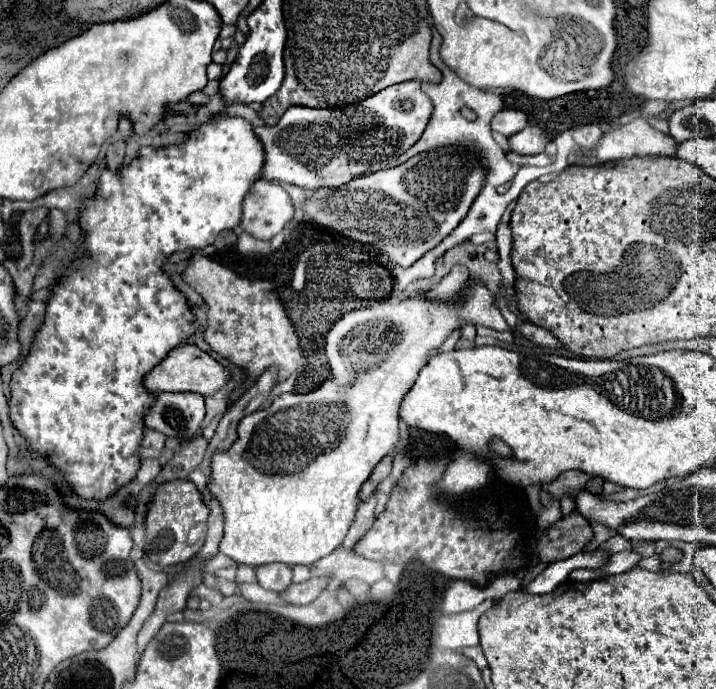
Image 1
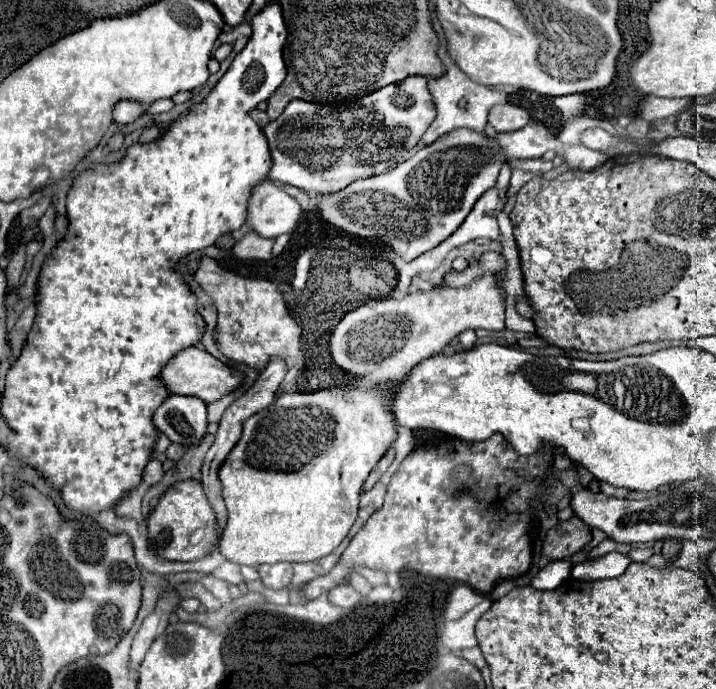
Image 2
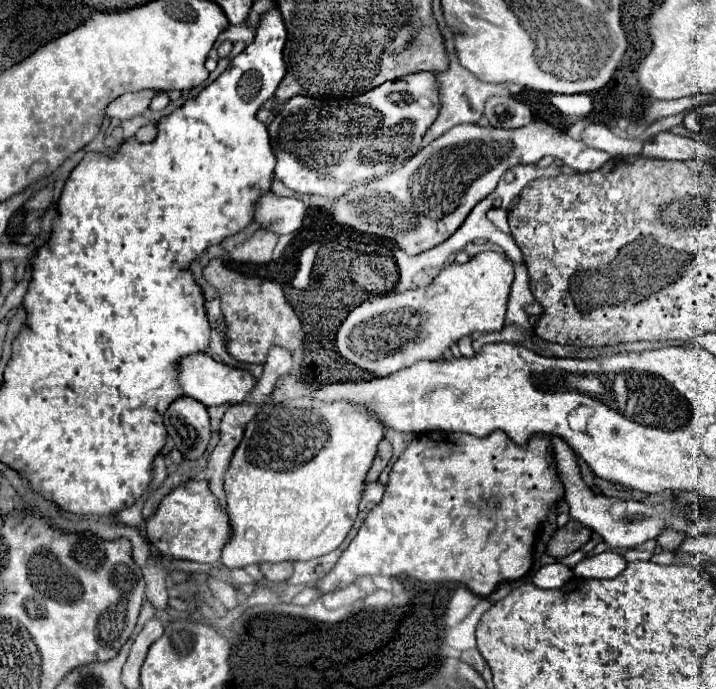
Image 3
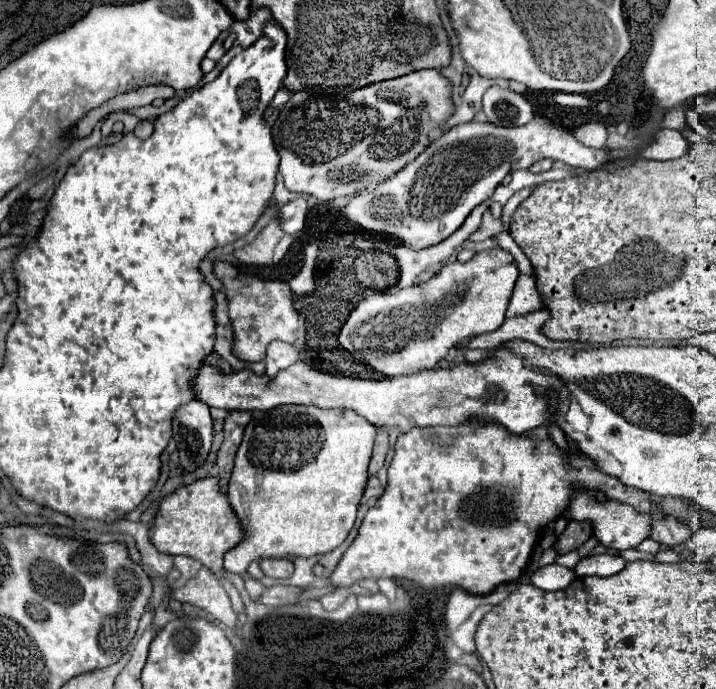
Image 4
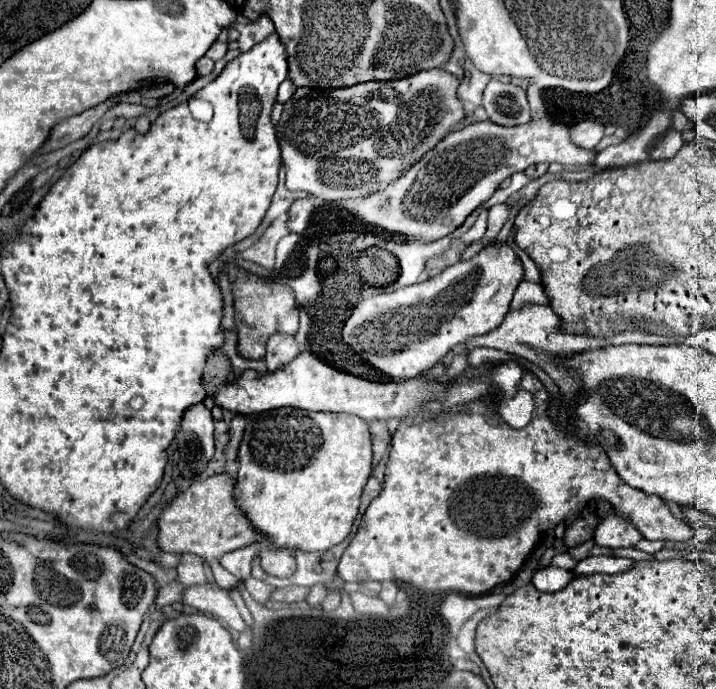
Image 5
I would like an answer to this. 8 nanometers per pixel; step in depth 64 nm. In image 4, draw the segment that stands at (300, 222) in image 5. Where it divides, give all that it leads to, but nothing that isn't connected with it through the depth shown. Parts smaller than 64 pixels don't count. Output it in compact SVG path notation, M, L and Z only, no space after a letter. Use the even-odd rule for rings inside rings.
M296 198L290 200L282 206L282 210L278 212L278 220L280 220L280 228L286 234L296 234L304 228L304 220L306 220L306 212L308 212L308 202L304 198Z

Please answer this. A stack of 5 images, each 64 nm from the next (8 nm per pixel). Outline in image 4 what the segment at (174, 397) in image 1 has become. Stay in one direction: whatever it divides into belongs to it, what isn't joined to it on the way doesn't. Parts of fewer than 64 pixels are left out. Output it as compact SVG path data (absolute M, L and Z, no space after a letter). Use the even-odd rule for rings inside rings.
M198 400L182 404L172 416L172 434L180 452L182 468L200 468L212 444L212 418L208 406Z

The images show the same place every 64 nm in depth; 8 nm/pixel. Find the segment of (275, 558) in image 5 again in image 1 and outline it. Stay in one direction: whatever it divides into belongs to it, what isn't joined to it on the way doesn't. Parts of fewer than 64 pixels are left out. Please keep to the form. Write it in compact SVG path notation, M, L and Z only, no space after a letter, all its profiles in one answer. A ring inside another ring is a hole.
M266 564L256 568L256 576L262 588L282 592L292 582L292 568L286 564Z

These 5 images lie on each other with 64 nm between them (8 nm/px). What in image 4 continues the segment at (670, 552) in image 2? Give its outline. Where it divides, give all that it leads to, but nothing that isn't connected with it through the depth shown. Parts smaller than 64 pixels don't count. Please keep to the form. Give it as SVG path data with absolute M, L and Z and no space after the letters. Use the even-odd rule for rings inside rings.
M462 424L458 428L412 428L396 442L396 452L388 468L388 484L376 506L372 506L360 528L356 540L342 554L338 566L330 574L328 582L338 586L352 586L364 578L406 578L418 582L424 588L458 586L472 594L490 594L504 582L516 582L534 548L540 526L556 520L570 504L576 488L600 490L610 500L632 504L638 512L652 512L652 540L664 546L676 546L692 536L692 530L680 524L672 516L664 516L662 510L650 502L648 494L622 486L612 476L600 476L592 468L592 460L584 460L580 454L572 454L572 460L564 462L564 456L556 452L556 444L550 442L548 428L536 428L526 436L512 436L500 424Z

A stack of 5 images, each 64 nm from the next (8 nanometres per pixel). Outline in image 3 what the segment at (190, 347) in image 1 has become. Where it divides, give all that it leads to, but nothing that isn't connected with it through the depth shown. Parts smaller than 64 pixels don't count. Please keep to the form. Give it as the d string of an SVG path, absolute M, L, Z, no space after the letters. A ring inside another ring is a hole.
M196 352L192 356L188 354L178 362L178 382L186 396L200 400L206 406L220 406L226 402L238 404L240 400L244 400L244 396L248 396L248 392L256 384L256 380L248 370L240 370L240 368L226 366L222 362L216 362L212 356L204 352Z

